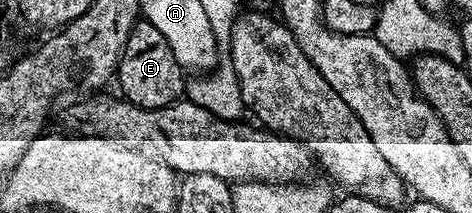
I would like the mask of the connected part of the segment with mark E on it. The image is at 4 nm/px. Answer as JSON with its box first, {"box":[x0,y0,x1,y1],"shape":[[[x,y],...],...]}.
{"box":[117,21,185,111],"shape":[[[140,21],[129,33],[129,41],[125,41],[123,55],[119,58],[117,83],[123,86],[122,98],[128,103],[143,108],[144,111],[168,107],[176,102],[185,91],[184,68],[173,57],[173,49],[169,49],[169,41],[161,37],[161,32],[153,29],[153,25]]]}

